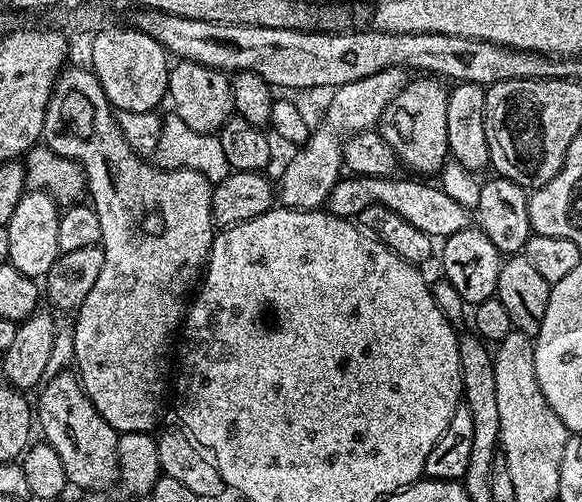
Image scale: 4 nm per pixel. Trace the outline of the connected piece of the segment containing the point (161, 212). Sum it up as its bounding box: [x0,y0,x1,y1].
[41,66,216,433]

